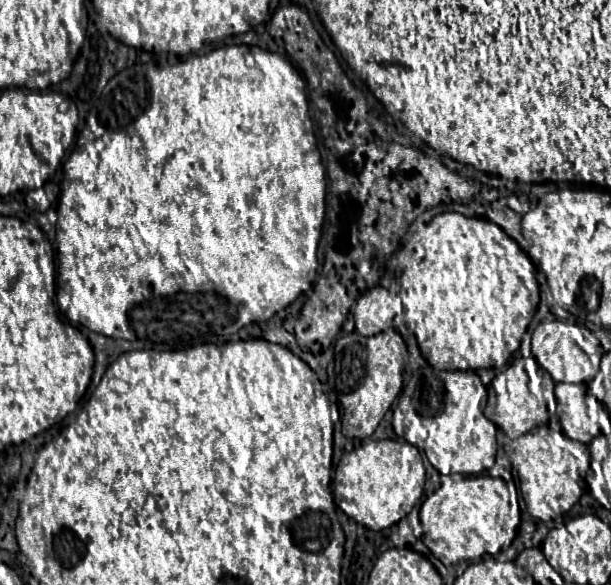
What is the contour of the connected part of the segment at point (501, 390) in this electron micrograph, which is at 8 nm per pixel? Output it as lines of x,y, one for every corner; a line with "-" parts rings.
519,357
513,363
505,365
495,379
489,383
489,399
483,409
485,417
491,419
507,437
519,437
551,419
557,407
554,394
555,381
532,357

